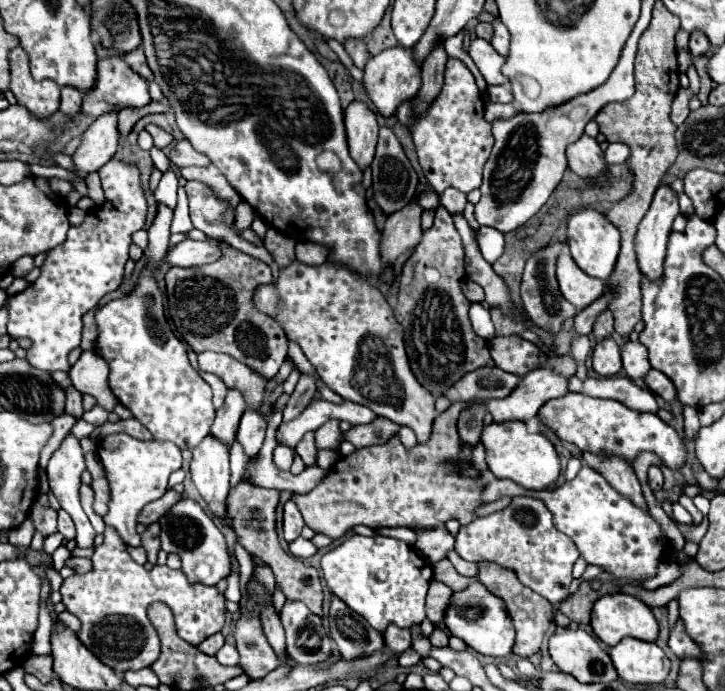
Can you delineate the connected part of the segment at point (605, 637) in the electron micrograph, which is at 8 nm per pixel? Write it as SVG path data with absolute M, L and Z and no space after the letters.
M614 592L614 594L606 594L606 596L598 598L592 606L590 626L596 634L596 638L600 638L606 646L616 646L626 636L646 640L646 642L654 642L658 636L658 622L654 618L650 606L646 606L636 596L624 594L624 592Z

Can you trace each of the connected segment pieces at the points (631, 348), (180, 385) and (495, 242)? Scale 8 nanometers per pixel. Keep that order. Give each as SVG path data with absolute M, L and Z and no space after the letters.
M626 340L620 350L622 350L622 366L624 366L626 374L628 374L632 380L644 378L646 372L650 370L650 362L648 362L648 352L646 352L646 348L644 348L640 342Z
M158 204L158 216L148 230L150 244L148 244L148 250L144 252L144 256L152 258L152 264L142 272L136 290L132 290L128 294L128 298L114 300L114 302L98 308L98 312L96 312L96 322L98 322L96 352L110 364L110 388L112 388L114 396L120 400L120 404L126 406L134 414L134 418L138 418L138 422L144 424L152 432L154 438L170 440L180 450L182 448L192 450L208 436L210 426L214 422L214 406L212 406L210 386L200 378L200 374L188 362L188 356L186 356L188 346L172 334L172 330L166 322L164 306L162 306L164 296L162 296L156 280L152 278L152 274L156 272L158 264L162 262L162 258L166 256L166 250L168 250L172 216L174 216L174 212L170 208L166 208L164 204Z
M482 226L478 232L478 244L480 244L480 252L484 256L486 262L494 264L502 252L504 252L504 236L488 226Z

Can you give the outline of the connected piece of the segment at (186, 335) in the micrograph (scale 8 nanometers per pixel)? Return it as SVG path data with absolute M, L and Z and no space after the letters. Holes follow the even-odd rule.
M226 248L224 256L218 262L212 262L206 266L170 268L170 272L166 274L166 296L168 296L168 312L176 326L178 336L184 338L184 342L196 354L206 352L206 350L230 354L236 360L250 366L252 370L256 370L258 374L262 374L264 378L274 378L288 354L288 340L286 340L282 326L274 318L270 318L264 312L258 312L258 308L254 308L256 288L262 284L270 284L270 282L272 282L272 272L270 272L268 264L264 264L262 260L252 258L236 248ZM220 282L228 290L220 290Z

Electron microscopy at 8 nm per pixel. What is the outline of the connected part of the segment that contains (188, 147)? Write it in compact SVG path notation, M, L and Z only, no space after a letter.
M188 140L176 142L176 146L170 150L168 158L178 168L182 168L182 166L208 166L210 164L208 156L202 156L200 152L196 152Z

